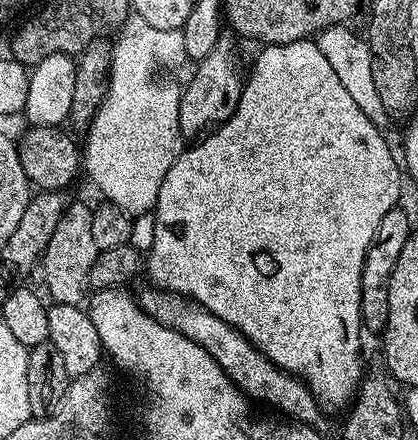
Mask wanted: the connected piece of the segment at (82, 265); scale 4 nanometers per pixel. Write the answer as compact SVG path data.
M69 202L58 221L58 229L54 229L54 237L50 237L50 245L46 245L42 253L44 283L48 286L47 298L52 303L80 305L85 302L84 291L89 290L90 265L94 265L97 253L90 225L91 216L92 207L89 204Z

